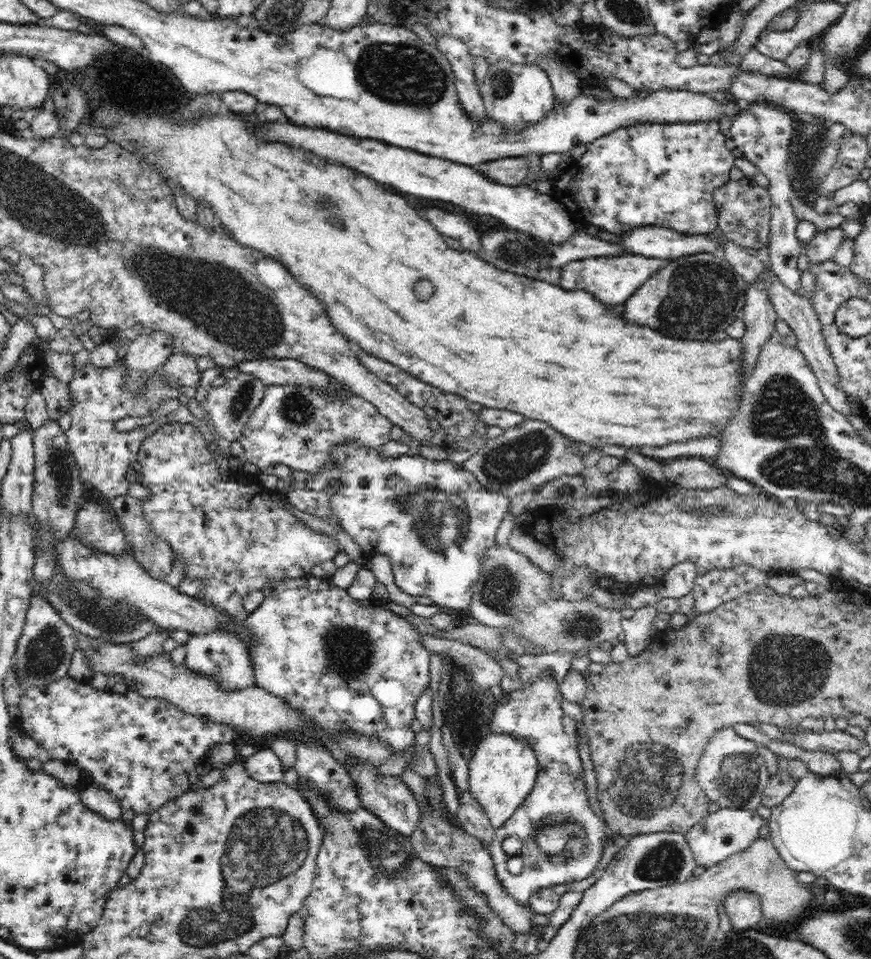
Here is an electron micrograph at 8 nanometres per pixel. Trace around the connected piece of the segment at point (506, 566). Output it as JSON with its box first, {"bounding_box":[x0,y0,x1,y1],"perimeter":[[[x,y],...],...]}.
{"bounding_box":[469,544,623,652],"perimeter":[[[508,544],[491,545],[479,553],[479,576],[472,586],[473,596],[469,604],[472,616],[484,625],[502,629],[514,625],[516,631],[521,632],[525,638],[537,642],[545,648],[545,652],[554,651],[579,651],[582,648],[591,649],[599,643],[608,642],[612,637],[623,631],[621,624],[622,614],[614,610],[605,610],[592,602],[592,599],[582,602],[554,601],[547,596],[549,582],[539,578],[539,568],[534,568],[528,557],[514,552]]]}

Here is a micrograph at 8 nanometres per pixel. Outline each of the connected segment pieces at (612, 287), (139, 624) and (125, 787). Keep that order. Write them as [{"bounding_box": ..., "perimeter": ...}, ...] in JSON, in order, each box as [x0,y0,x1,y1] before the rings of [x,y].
[{"bounding_box":[559,255,669,306],"perimeter":[[[626,255],[619,257],[590,257],[584,259],[570,260],[564,266],[560,266],[559,285],[566,290],[584,289],[595,294],[602,302],[613,306],[620,302],[626,302],[628,298],[650,278],[663,264],[669,261],[661,261],[657,258],[648,258],[642,255]]]},{"bounding_box":[28,565,172,645],"perimeter":[[[62,565],[55,569],[55,574],[46,580],[38,579],[33,572],[28,578],[28,587],[33,598],[41,598],[44,603],[56,610],[56,613],[75,631],[76,635],[84,635],[90,639],[100,639],[102,643],[129,645],[147,636],[172,634],[172,630],[164,629],[154,619],[142,613],[137,606],[122,599],[110,599],[100,593],[100,589],[92,583],[80,579],[72,579],[66,575]]]},{"bounding_box":[17,675,227,814],"perimeter":[[[69,675],[46,685],[26,686],[17,706],[22,728],[49,748],[55,760],[75,763],[94,783],[106,784],[122,800],[123,808],[134,808],[136,814],[149,814],[170,798],[186,792],[190,788],[188,771],[206,760],[206,751],[224,738],[227,728],[227,724],[207,714],[182,710],[166,697],[146,696],[130,686],[124,694],[113,694],[112,690],[98,690],[91,681],[76,680]]]}]

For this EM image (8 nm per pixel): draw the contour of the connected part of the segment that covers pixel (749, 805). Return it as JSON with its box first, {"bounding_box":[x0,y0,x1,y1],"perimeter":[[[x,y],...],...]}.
{"bounding_box":[695,726,770,811],"perimeter":[[[732,726],[720,728],[712,734],[695,770],[695,781],[708,797],[708,802],[718,802],[721,808],[756,811],[770,776],[764,758],[758,756],[757,748],[754,741],[742,738]]]}

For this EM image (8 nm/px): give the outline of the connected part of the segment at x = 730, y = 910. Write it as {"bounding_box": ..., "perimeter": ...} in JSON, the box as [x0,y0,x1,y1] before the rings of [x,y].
{"bounding_box":[725,894,762,931],"perimeter":[[[731,894],[725,902],[725,910],[730,918],[731,928],[735,931],[756,928],[762,919],[760,901],[755,894]]]}

